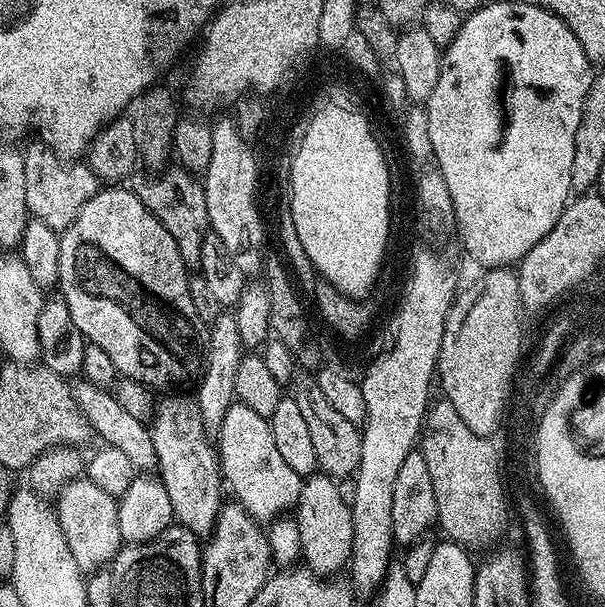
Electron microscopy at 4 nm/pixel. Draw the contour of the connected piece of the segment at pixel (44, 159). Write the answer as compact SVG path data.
M34 140L30 147L22 150L24 160L24 185L31 218L44 220L48 228L59 232L68 229L72 220L80 216L80 208L92 200L100 189L98 177L82 160L59 158L41 140Z

